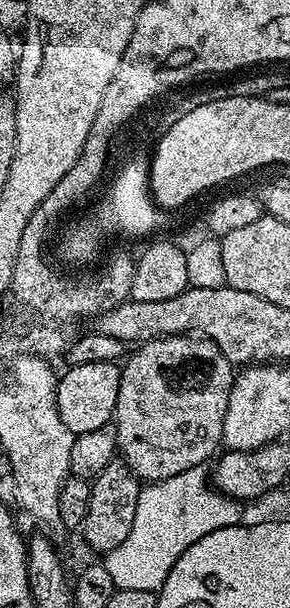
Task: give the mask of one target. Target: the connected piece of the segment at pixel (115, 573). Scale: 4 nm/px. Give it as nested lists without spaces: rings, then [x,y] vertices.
[[[205,466],[184,469],[176,477],[146,483],[138,495],[132,533],[104,555],[115,588],[161,591],[172,565],[180,561],[180,553],[188,545],[196,545],[200,537],[216,533],[216,529],[239,526],[243,522],[242,507],[239,500],[230,499],[212,486],[211,472]]]

